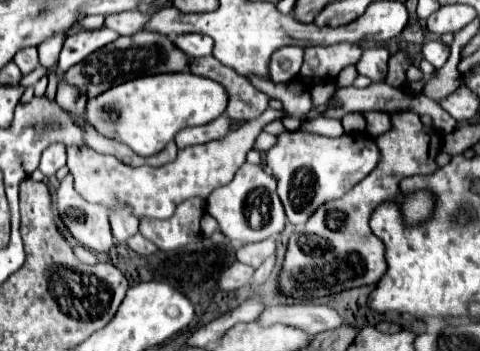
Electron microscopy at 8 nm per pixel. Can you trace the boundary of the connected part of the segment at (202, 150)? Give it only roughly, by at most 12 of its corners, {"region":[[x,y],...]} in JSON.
{"region":[[267,109],[225,141],[181,149],[163,167],[129,167],[69,147],[75,191],[109,211],[169,219],[245,163]]}

